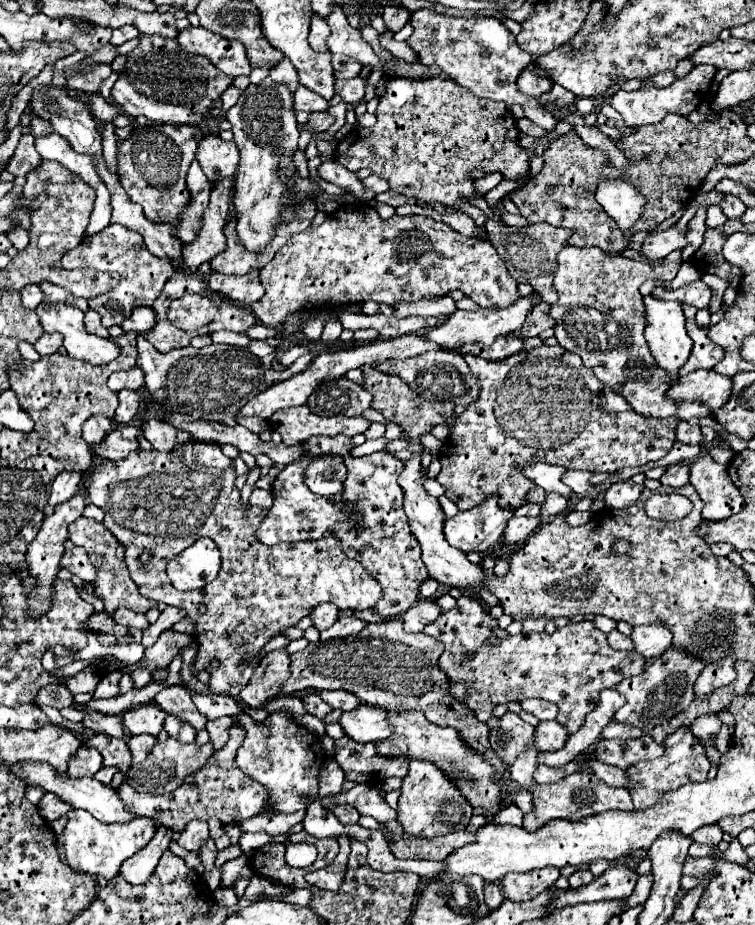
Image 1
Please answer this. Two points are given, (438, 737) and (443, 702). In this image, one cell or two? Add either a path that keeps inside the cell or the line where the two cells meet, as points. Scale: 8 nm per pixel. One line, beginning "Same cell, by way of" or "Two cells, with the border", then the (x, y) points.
Two cells, with the border (402, 712), (417, 710), (423, 712), (426, 718), (436, 726), (455, 728), (458, 734), (460, 734), (460, 738), (467, 743), (468, 748), (476, 751)

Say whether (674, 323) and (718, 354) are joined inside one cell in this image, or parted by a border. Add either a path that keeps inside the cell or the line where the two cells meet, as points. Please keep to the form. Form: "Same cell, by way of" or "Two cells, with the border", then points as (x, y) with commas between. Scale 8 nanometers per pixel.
Two cells, with the border (680, 375), (680, 371), (686, 365), (693, 348), (693, 340), (688, 336), (687, 328), (685, 327), (687, 319)

